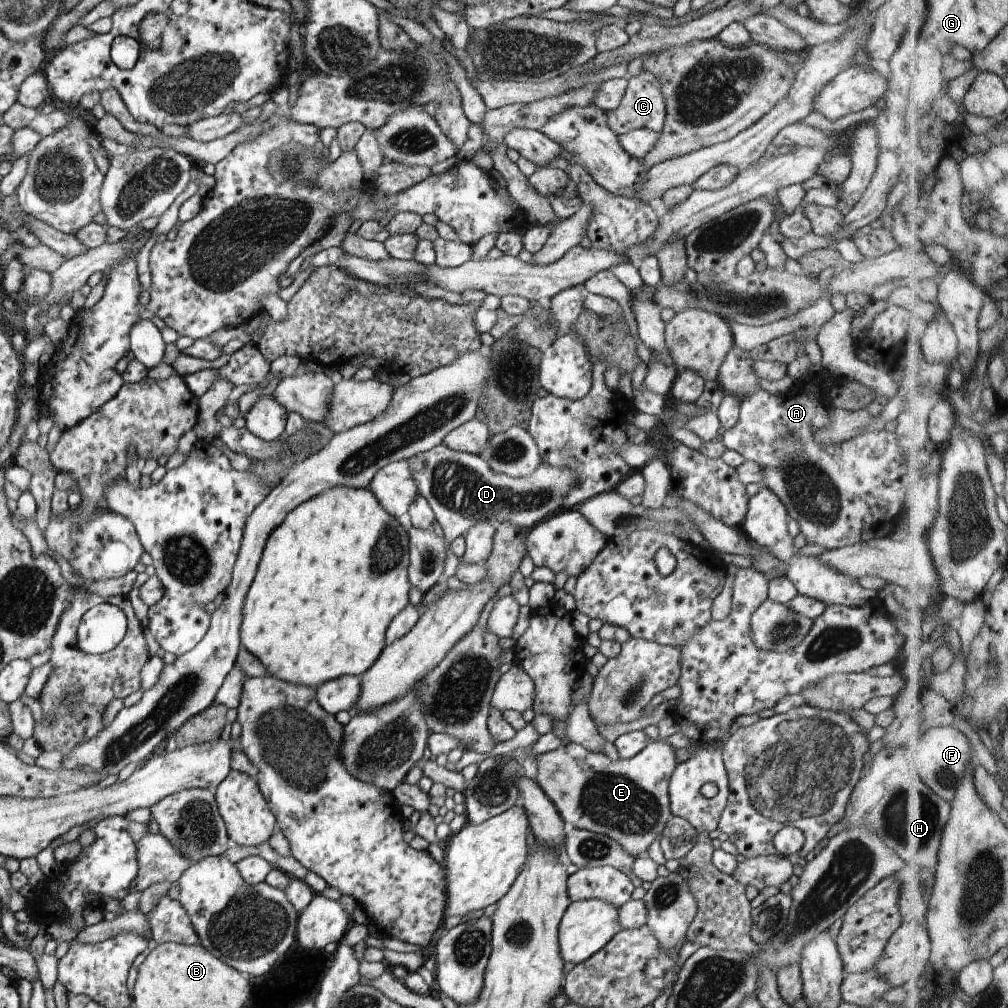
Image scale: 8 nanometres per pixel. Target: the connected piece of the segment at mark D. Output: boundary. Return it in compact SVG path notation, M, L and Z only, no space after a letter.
M443 443L412 456L408 462L419 494L422 494L422 497L430 504L435 521L440 524L444 531L444 538L450 543L464 533L468 533L468 530L474 526L474 522L478 522L478 520L489 519L492 526L495 527L498 526L498 523L510 522L514 526L530 530L543 519L562 511L565 508L564 498L568 498L570 490L574 490L574 486L578 486L578 482L581 481L581 476L577 471L548 466L546 462L540 462L540 466L529 476L513 478L504 473L493 472L492 468L489 468L488 464L480 458L480 455L454 451L448 446L444 446Z

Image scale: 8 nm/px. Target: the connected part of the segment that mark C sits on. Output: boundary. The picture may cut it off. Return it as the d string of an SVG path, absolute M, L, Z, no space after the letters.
M648 70L640 71L638 76L629 76L628 87L622 100L614 110L606 112L605 115L608 128L616 135L644 128L661 133L666 120L666 98L664 98L660 80Z

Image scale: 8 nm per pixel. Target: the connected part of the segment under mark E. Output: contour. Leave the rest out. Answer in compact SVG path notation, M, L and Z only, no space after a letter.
M658 740L658 742L650 742L644 750L636 754L633 758L610 760L603 752L594 752L594 750L587 750L584 746L576 743L564 741L556 750L537 756L538 777L536 781L540 789L551 799L554 806L556 806L559 816L564 823L569 822L575 829L588 830L596 834L610 836L610 838L618 842L628 854L632 854L636 859L637 857L646 855L649 846L655 841L658 835L663 834L666 824L668 824L669 820L673 817L672 812L670 812L668 788L670 776L672 776L672 772L674 772L676 766L679 764L678 760L676 760L674 749L676 748L670 746L670 744L666 744L664 740Z

